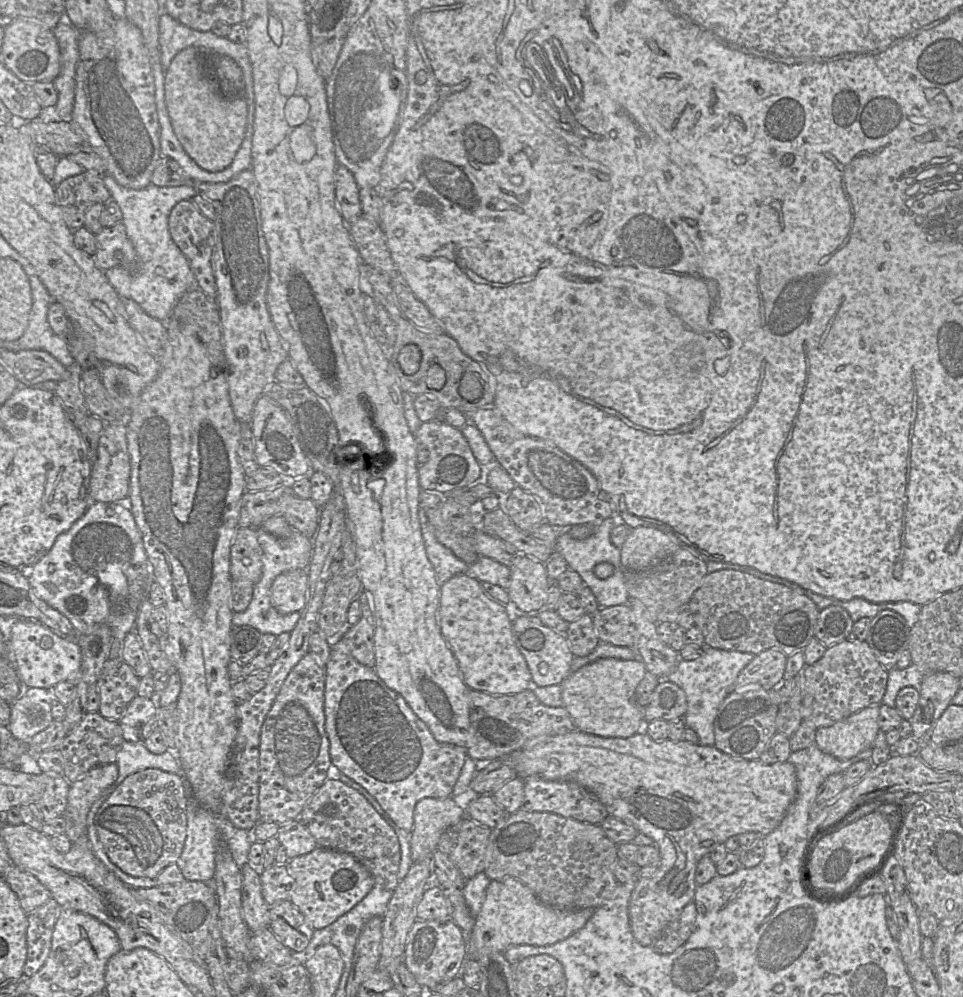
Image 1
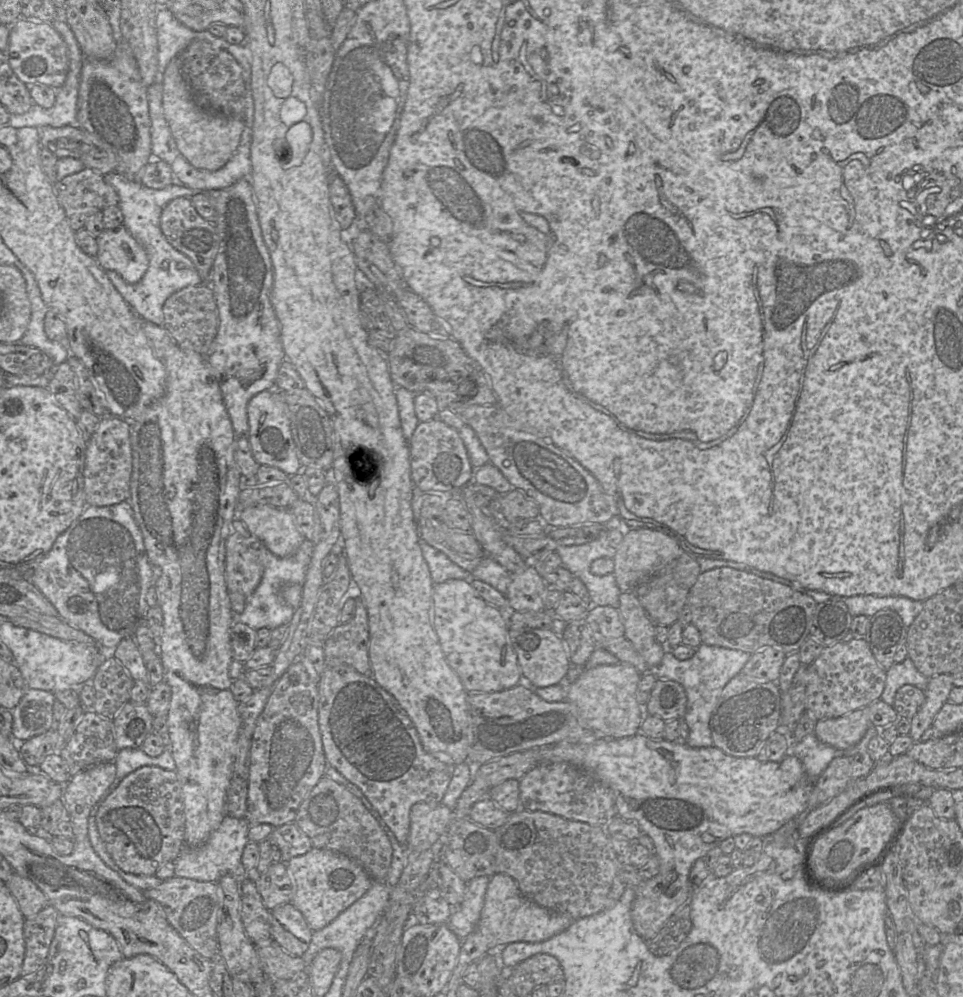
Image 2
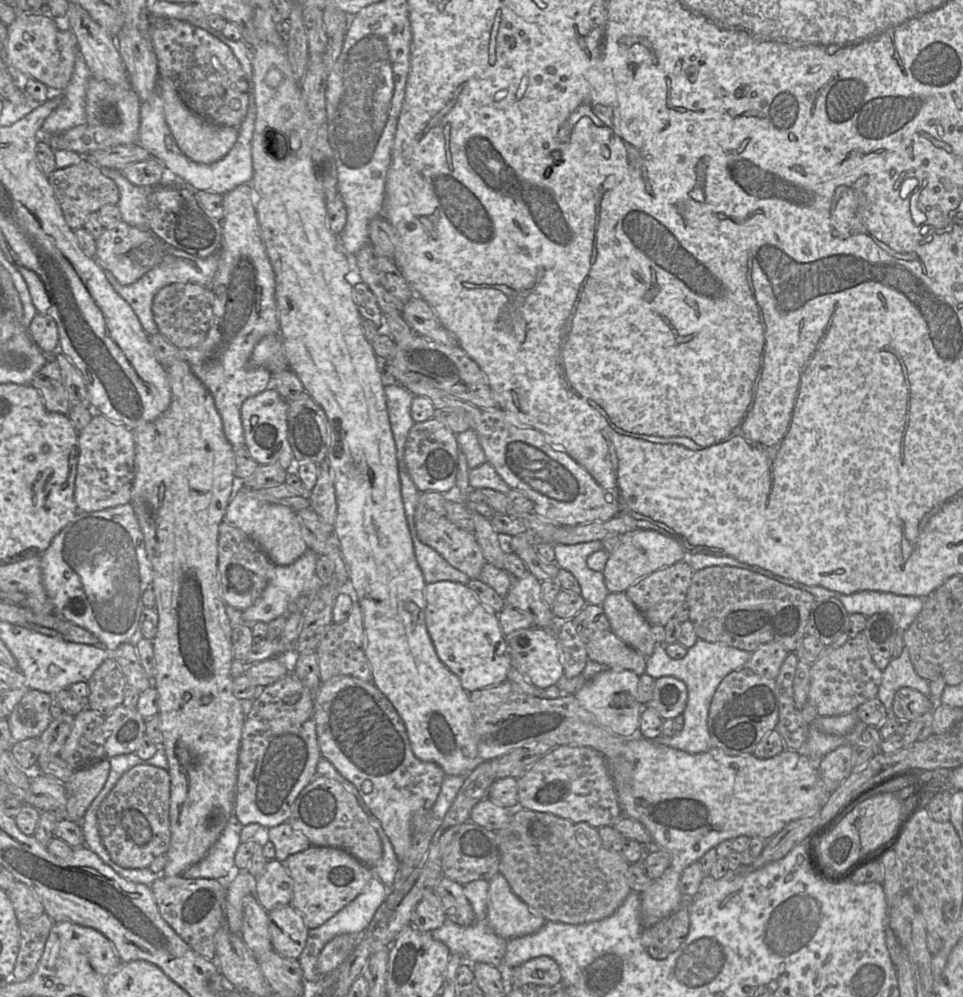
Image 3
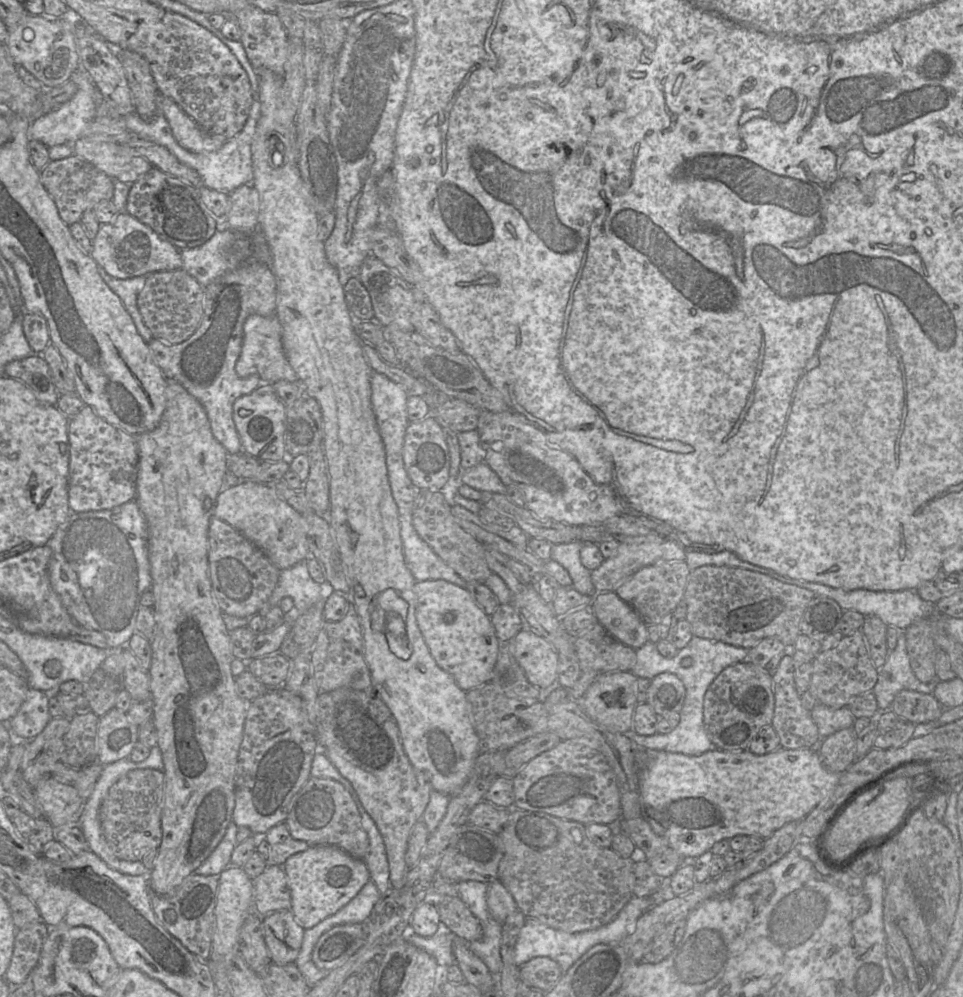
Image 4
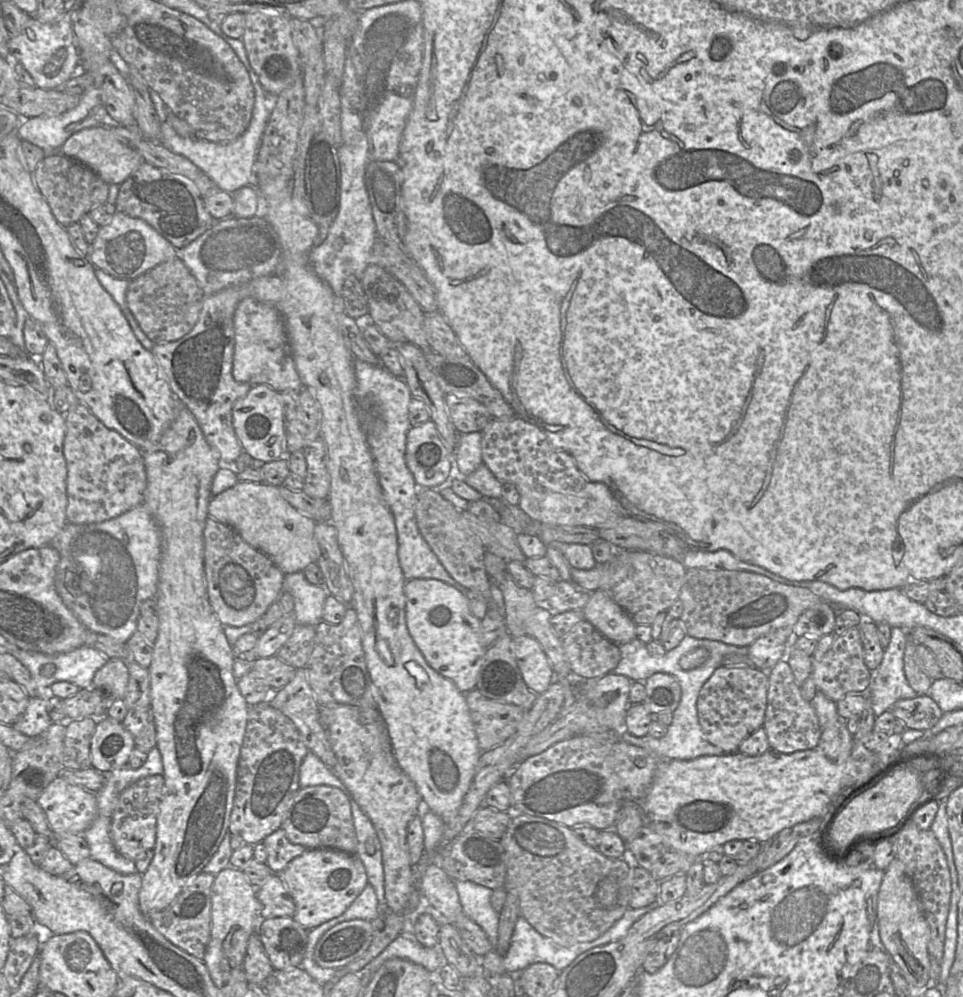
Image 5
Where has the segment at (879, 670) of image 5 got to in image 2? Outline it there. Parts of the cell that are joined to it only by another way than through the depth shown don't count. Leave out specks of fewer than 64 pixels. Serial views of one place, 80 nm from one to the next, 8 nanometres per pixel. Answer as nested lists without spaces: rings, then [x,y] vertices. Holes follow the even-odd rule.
[[[911,658],[903,662],[894,663],[886,671],[886,681],[881,700],[893,706],[897,690],[905,684],[914,685],[925,691],[929,678],[921,674],[915,667]]]

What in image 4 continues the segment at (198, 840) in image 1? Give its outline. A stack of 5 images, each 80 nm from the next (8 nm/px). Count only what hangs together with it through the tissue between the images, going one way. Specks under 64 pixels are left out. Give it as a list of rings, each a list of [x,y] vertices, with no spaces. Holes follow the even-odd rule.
[[[231,821],[221,842],[194,874],[219,876],[231,864],[232,853],[238,845],[236,840],[238,829],[239,827]]]

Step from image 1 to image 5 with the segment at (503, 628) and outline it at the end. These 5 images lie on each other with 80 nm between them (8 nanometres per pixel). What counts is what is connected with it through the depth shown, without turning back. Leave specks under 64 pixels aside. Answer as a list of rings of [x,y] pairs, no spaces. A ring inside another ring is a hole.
[[[411,579],[404,585],[406,625],[428,665],[466,694],[476,688],[487,648],[482,644],[481,620],[471,612],[466,596],[436,579]]]

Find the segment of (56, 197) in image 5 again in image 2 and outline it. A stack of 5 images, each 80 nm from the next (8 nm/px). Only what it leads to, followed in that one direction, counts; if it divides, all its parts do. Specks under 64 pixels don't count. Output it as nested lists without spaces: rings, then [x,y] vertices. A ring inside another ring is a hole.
[[[85,167],[53,184],[57,199],[74,232],[85,227],[86,219],[91,214],[118,204],[117,192],[103,176]]]

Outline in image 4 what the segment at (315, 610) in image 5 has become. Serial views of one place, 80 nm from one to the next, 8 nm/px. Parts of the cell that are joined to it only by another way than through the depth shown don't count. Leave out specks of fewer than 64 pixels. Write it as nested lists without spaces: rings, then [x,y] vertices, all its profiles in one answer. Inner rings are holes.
[[[302,561],[295,566],[281,570],[275,589],[260,613],[278,606],[280,601],[290,597],[300,615],[305,614],[319,600],[327,600],[334,591],[329,582],[316,583],[308,572],[307,562]]]

